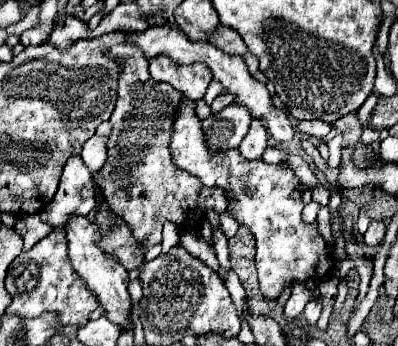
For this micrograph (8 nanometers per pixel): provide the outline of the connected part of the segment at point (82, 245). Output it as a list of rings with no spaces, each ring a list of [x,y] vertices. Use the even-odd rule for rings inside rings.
[[[103,200],[99,202],[99,210],[93,220],[89,220],[87,216],[75,216],[75,220],[67,224],[67,242],[69,242],[69,260],[75,272],[79,272],[79,276],[87,282],[87,286],[97,294],[99,304],[105,308],[105,316],[125,330],[127,312],[129,312],[129,292],[127,292],[129,276],[127,276],[127,270],[119,264],[119,260],[115,260],[115,256],[111,256],[109,252],[103,252],[97,246],[101,236],[107,232],[113,232],[115,228],[117,228],[115,214],[111,212],[109,204]]]

